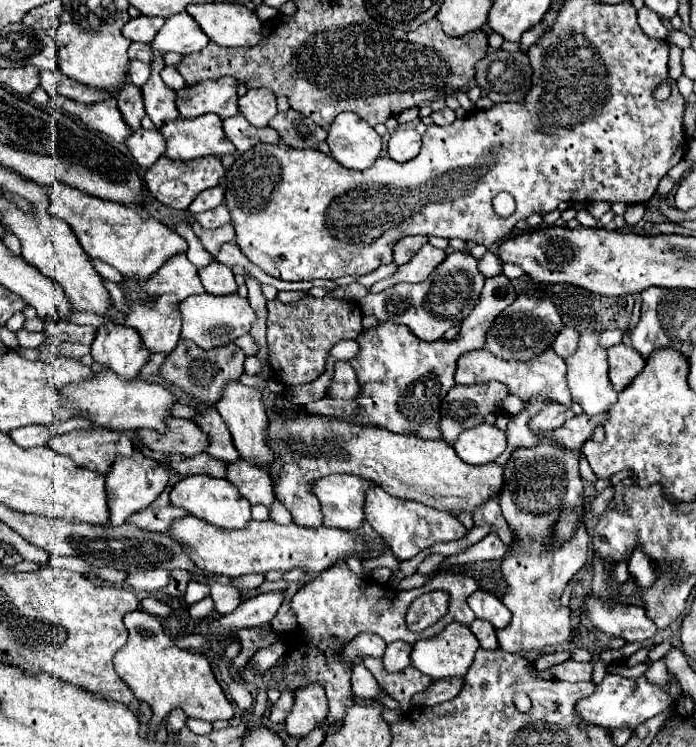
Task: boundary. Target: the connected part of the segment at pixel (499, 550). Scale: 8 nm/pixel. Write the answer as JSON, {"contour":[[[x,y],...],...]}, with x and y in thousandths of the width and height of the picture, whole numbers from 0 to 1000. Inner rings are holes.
{"contour":[[[700,715],[691,726],[674,731],[668,739],[642,746],[632,758],[638,760],[644,756],[677,755],[677,752],[691,752],[691,750],[720,750],[726,747],[726,742],[728,742],[728,734],[717,723],[717,718]]]}

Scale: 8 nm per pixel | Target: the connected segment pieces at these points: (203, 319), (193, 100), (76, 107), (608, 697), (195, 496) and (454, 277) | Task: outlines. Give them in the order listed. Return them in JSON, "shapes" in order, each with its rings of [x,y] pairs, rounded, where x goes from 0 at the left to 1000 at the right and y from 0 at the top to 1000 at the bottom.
{"shapes":[[[[286,394],[286,396],[272,396],[263,404],[257,404],[257,418],[260,418],[260,452],[280,458],[289,466],[312,466],[335,458],[338,452],[358,447],[358,439],[366,428],[366,420],[355,404],[355,399],[346,399],[343,394],[332,396],[306,396],[306,394]]],[[[320,102],[315,107],[297,107],[277,118],[254,120],[254,147],[263,158],[283,158],[289,153],[309,150],[318,158],[343,153],[341,145],[341,107]]],[[[76,129],[72,137],[79,145],[114,155],[128,171],[154,179],[165,190],[180,190],[191,177],[180,166],[180,161],[168,145],[168,134],[162,134],[162,131],[136,137],[136,139],[125,139],[125,142],[108,137],[108,134],[99,134],[99,131],[88,131],[88,129]]],[[[872,902],[866,908],[864,916],[855,918],[855,926],[838,937],[832,937],[826,942],[826,953],[832,956],[838,969],[852,969],[852,972],[864,972],[872,977],[884,977],[884,975],[904,975],[912,977],[921,967],[950,956],[950,953],[967,953],[971,949],[973,936],[932,913],[927,905],[918,908],[898,908],[892,902]]],[[[269,637],[263,643],[257,643],[249,653],[246,653],[246,675],[266,680],[272,688],[318,704],[318,707],[352,707],[352,701],[358,701],[361,696],[361,675],[358,669],[352,669],[341,653],[335,648],[329,648],[329,643],[323,640],[300,640],[300,637]]],[[[648,337],[611,378],[568,380],[545,394],[527,394],[516,402],[516,410],[522,420],[536,420],[550,431],[559,428],[568,434],[582,434],[605,455],[622,458],[636,452],[639,442],[648,436],[662,434],[665,426],[682,412],[694,378],[697,372],[685,361],[685,345],[680,345],[674,337]]]]}

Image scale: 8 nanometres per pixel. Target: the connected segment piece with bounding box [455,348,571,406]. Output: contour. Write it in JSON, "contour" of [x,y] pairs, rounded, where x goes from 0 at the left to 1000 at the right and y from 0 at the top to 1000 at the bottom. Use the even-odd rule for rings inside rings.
{"contour":[[[786,466],[780,474],[757,482],[757,485],[728,485],[723,479],[708,477],[703,469],[682,469],[657,482],[657,498],[654,511],[657,514],[691,514],[703,509],[723,511],[731,519],[731,527],[749,530],[754,538],[760,538],[763,530],[786,530],[803,541],[820,544],[820,527],[815,519],[815,490],[806,477],[795,471],[795,466]]]}

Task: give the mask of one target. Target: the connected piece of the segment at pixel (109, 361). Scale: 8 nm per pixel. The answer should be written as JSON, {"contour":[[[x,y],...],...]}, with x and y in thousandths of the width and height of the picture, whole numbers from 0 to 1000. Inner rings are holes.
{"contour":[[[151,431],[142,436],[136,458],[131,461],[131,477],[168,503],[191,509],[211,485],[214,471],[205,466],[203,450],[191,439]]]}

